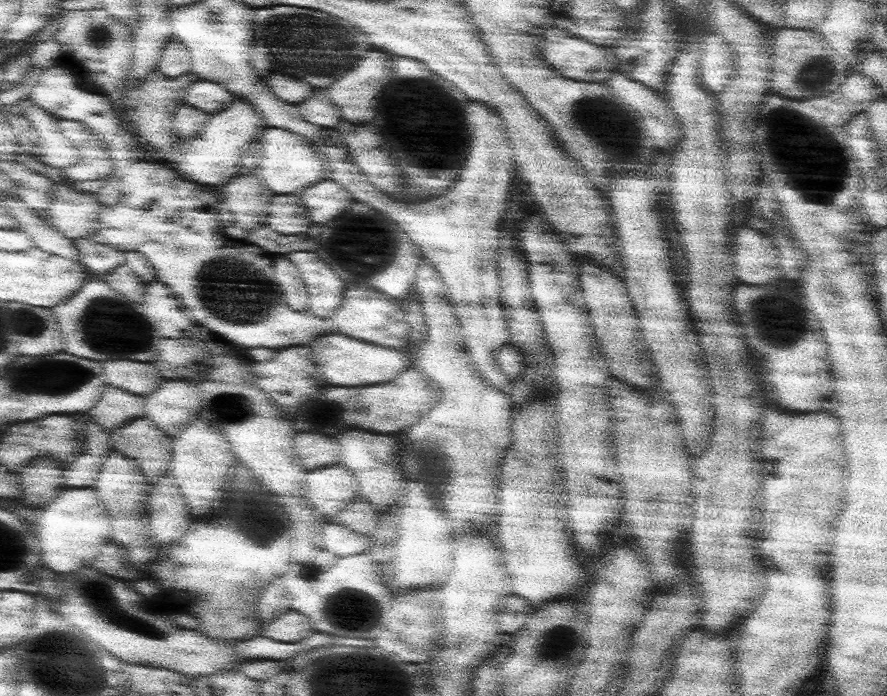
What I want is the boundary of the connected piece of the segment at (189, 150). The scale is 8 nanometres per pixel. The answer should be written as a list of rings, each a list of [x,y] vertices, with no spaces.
[[[158,68],[141,80],[130,75],[130,82],[126,82],[126,98],[122,98],[122,104],[128,107],[124,112],[128,112],[129,119],[138,126],[139,135],[156,150],[156,154],[170,162],[170,168],[180,170],[194,182],[226,184],[238,174],[238,166],[243,166],[242,158],[246,158],[251,142],[256,144],[256,154],[260,158],[260,142],[256,140],[262,130],[269,127],[264,115],[249,98],[235,95],[228,108],[212,113],[206,128],[194,140],[179,140],[172,126],[175,109],[186,97],[188,86],[199,80],[197,74],[190,72],[174,78],[167,77]]]

